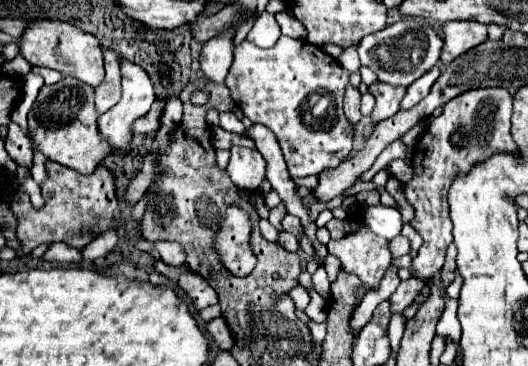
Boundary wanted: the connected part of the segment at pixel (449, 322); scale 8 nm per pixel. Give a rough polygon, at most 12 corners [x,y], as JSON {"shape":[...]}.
{"shape":[[444,292],[445,309],[436,333],[459,345],[461,326],[457,318],[458,299]]}

